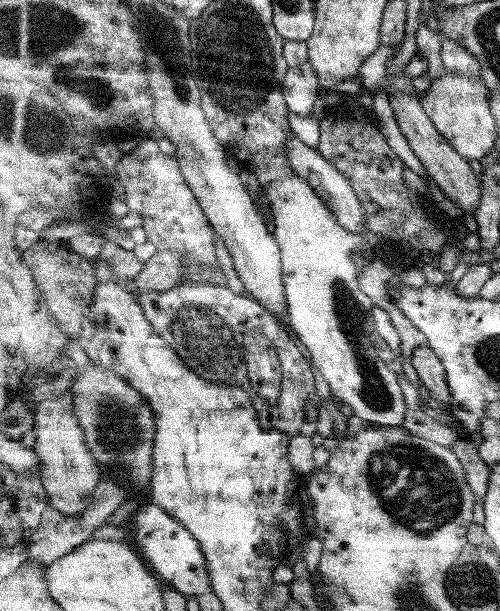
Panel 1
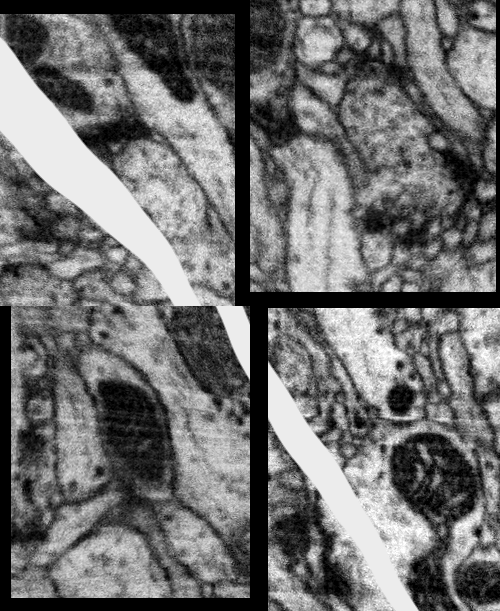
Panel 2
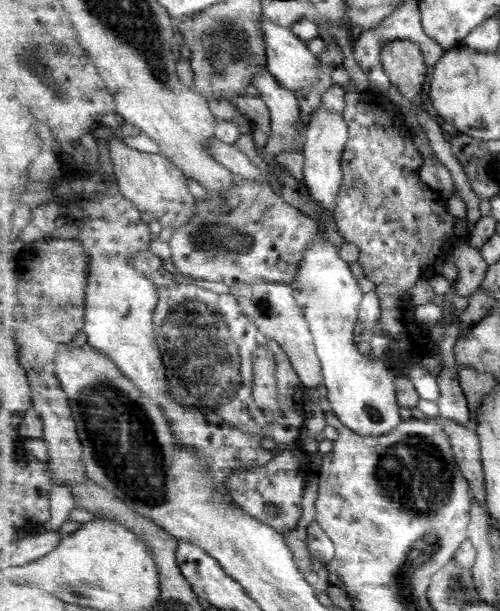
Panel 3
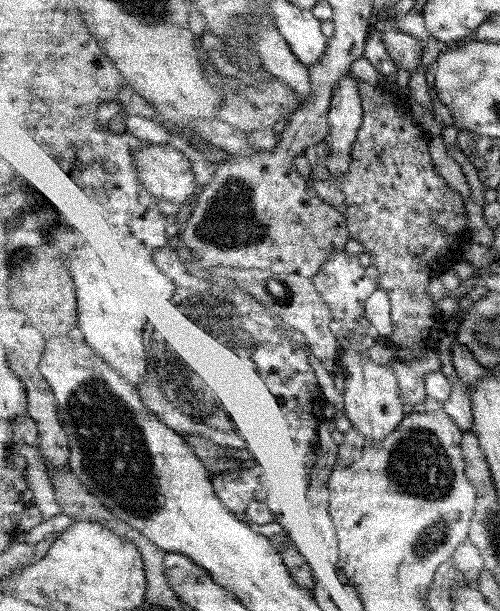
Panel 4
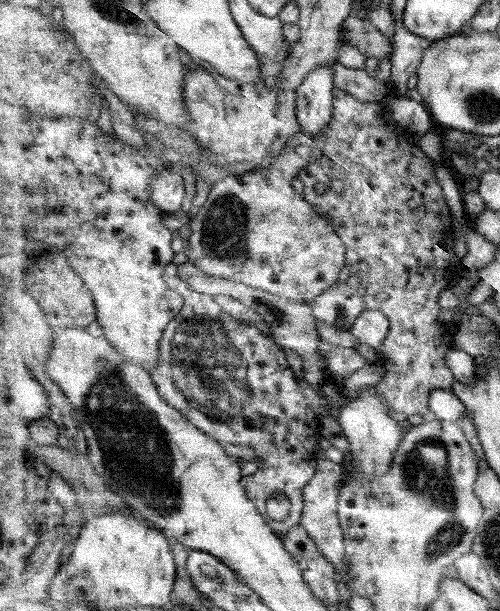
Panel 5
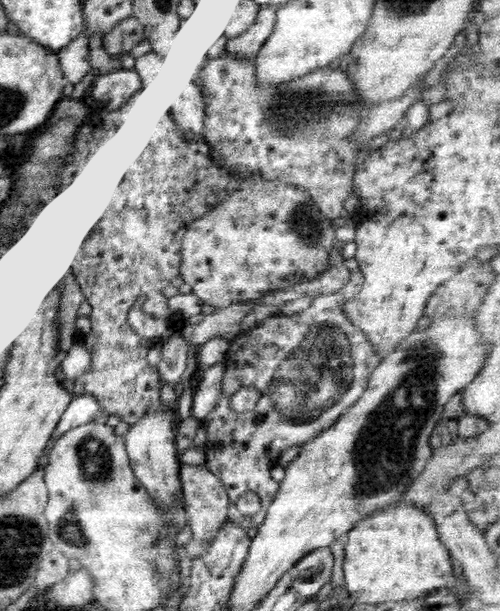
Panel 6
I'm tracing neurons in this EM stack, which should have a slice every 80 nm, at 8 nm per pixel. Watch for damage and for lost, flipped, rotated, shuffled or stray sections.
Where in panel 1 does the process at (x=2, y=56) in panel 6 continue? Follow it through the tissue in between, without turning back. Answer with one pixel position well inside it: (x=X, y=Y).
(x=462, y=112)

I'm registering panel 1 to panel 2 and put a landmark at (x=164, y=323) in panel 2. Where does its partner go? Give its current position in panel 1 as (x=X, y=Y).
(x=155, y=329)

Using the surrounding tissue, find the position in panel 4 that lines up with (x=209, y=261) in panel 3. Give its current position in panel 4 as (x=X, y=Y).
(x=221, y=253)

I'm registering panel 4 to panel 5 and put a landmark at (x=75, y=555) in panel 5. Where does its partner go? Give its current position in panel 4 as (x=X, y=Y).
(x=51, y=556)

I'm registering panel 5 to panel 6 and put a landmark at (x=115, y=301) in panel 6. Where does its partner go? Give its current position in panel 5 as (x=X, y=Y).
(x=410, y=298)

